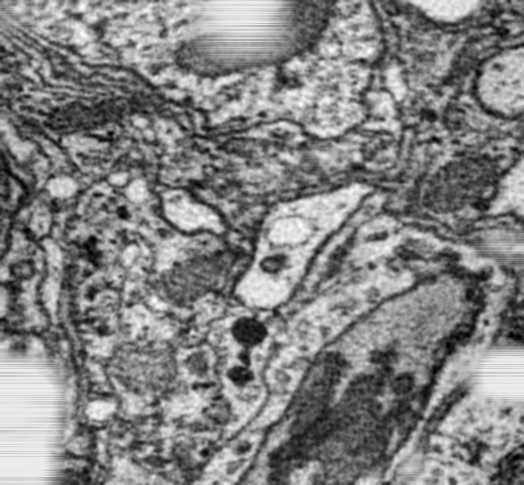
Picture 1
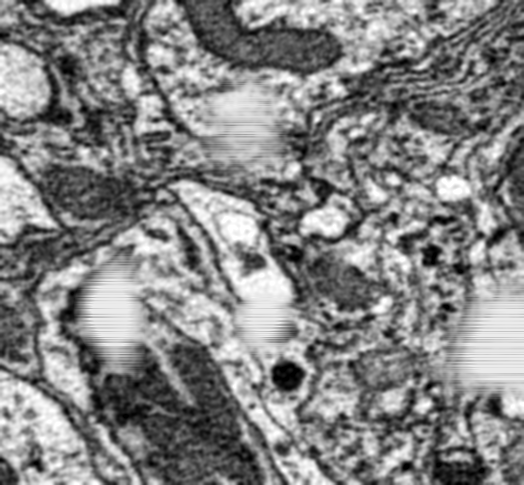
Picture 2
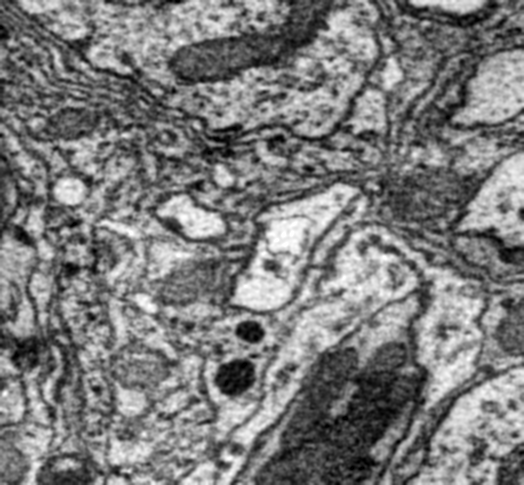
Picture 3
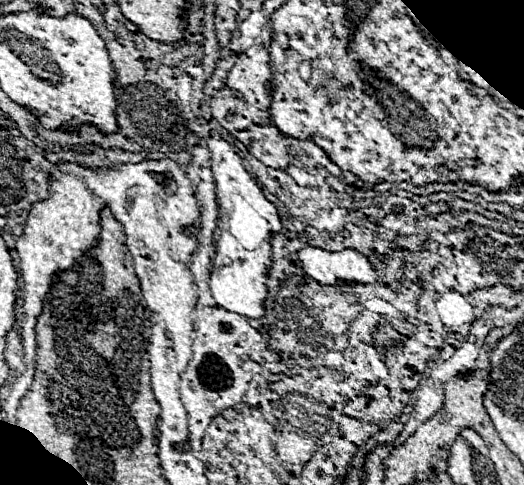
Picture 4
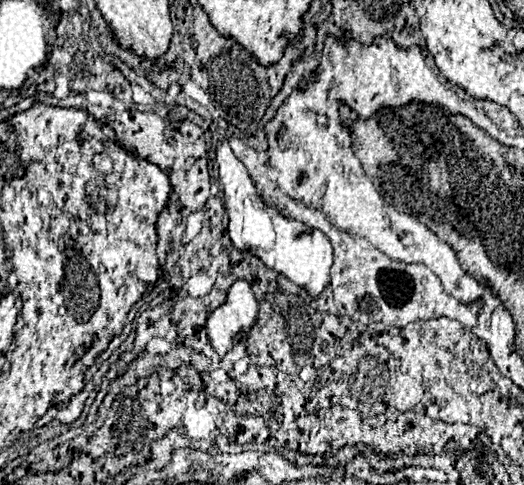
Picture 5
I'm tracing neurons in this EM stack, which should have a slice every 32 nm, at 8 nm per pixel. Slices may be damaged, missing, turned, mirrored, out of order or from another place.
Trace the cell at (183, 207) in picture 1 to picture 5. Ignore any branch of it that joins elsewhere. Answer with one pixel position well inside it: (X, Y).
(226, 323)

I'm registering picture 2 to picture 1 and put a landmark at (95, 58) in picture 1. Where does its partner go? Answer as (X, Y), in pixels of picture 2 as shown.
(410, 48)

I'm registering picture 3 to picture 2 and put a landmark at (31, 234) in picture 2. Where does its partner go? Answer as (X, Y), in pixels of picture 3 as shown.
(492, 232)

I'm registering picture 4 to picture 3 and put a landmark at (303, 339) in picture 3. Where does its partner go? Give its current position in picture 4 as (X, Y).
(174, 307)

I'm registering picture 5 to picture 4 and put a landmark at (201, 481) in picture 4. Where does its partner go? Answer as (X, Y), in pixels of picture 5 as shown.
(491, 343)

